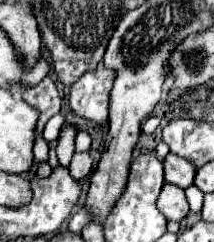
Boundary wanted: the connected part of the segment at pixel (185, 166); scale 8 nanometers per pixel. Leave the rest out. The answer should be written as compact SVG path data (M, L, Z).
M169 153L165 159L163 159L163 169L165 169L165 183L171 183L171 185L177 185L181 189L187 189L191 183L193 183L193 177L195 177L195 167L183 159L183 157L177 157L173 153Z

